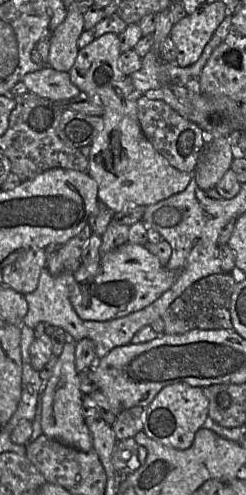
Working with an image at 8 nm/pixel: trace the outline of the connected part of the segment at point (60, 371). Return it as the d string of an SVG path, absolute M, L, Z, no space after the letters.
M68 337L58 356L51 377L45 382L42 396L41 428L43 434L62 444L87 452L93 450L93 439L83 415L83 393L75 366L75 340Z

